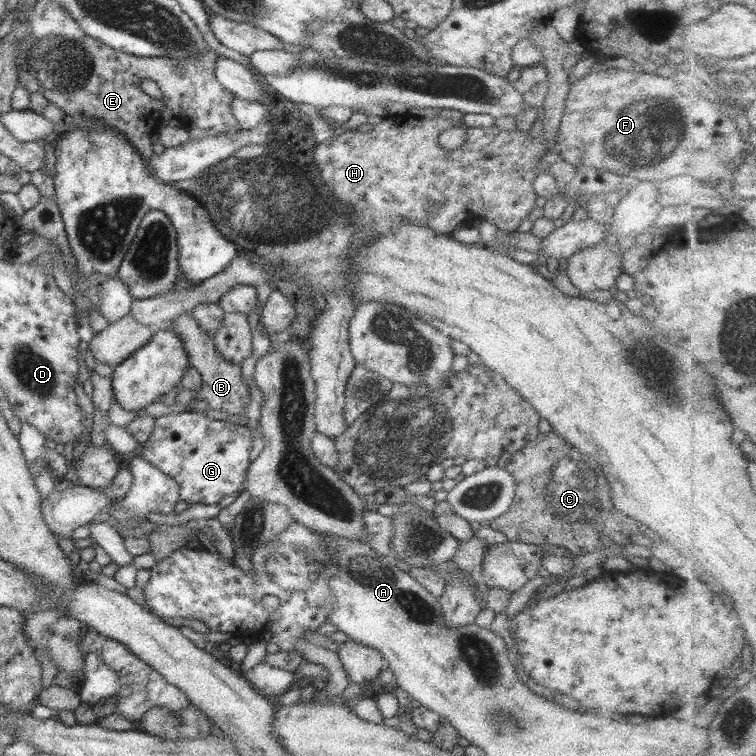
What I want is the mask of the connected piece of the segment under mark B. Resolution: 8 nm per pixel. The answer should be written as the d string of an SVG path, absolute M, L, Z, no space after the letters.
M185 311L181 315L177 315L173 321L170 322L168 328L173 335L176 335L182 341L182 348L188 357L188 364L190 367L194 368L199 375L201 375L201 387L197 392L195 392L195 398L201 399L209 406L209 410L220 410L230 415L243 415L243 407L249 403L247 384L242 379L240 374L240 366L237 364L232 364L231 362L226 362L221 354L216 350L214 346L214 341L210 336L208 336L197 321L191 317L191 311Z

